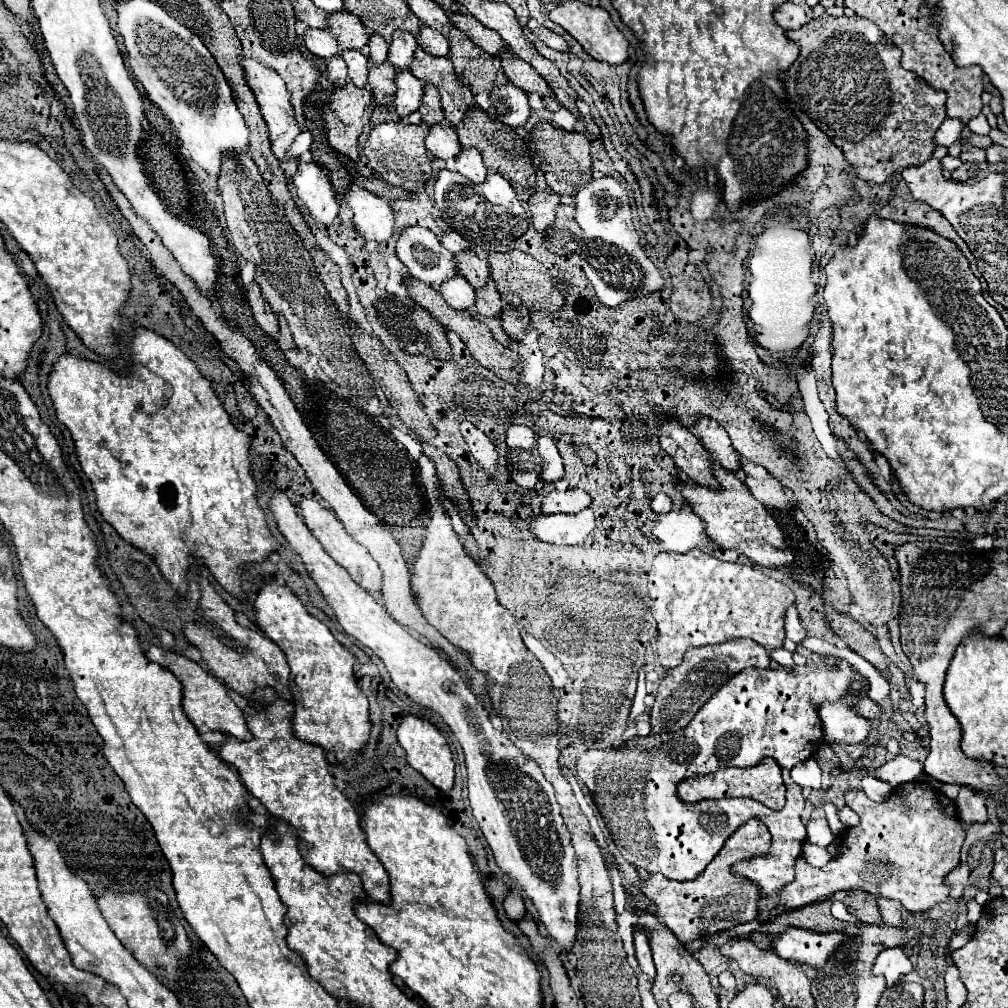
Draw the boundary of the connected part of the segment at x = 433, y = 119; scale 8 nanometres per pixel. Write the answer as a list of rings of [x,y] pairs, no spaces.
[[[425,84],[423,88],[423,100],[421,100],[421,106],[419,106],[419,112],[423,116],[423,122],[429,126],[429,124],[437,124],[441,122],[445,116],[443,116],[443,108],[441,108],[441,102],[439,102],[439,90],[431,84]]]

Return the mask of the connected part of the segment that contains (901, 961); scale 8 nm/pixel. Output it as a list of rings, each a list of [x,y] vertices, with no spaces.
[[[901,948],[883,950],[877,956],[877,962],[875,962],[875,968],[873,968],[873,972],[875,974],[883,974],[889,984],[899,982],[899,976],[905,976],[911,970],[913,970],[913,966],[911,966],[909,958],[905,956],[905,952]]]

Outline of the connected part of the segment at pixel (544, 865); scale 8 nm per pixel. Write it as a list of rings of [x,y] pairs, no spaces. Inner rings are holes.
[[[275,492],[271,500],[271,514],[277,528],[303,558],[309,576],[323,592],[327,604],[335,610],[337,622],[343,630],[371,648],[387,666],[393,684],[405,692],[413,702],[435,710],[457,736],[467,764],[467,786],[473,816],[477,818],[487,844],[493,850],[497,866],[509,874],[509,878],[521,886],[533,900],[541,914],[549,936],[563,948],[571,948],[577,932],[577,904],[579,904],[579,872],[575,864],[575,850],[571,846],[571,834],[567,832],[559,814],[553,786],[545,780],[541,768],[523,754],[505,732],[497,730],[477,700],[477,696],[461,680],[445,660],[439,658],[435,648],[425,646],[413,638],[403,626],[399,626],[383,608],[373,600],[369,592],[363,592],[343,568],[323,552],[323,546],[307,532],[297,508]]]

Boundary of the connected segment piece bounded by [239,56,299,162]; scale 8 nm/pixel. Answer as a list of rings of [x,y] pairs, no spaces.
[[[243,56],[239,60],[243,72],[245,72],[245,80],[247,80],[247,86],[253,90],[253,96],[259,104],[259,110],[261,110],[261,116],[269,128],[269,142],[271,142],[271,152],[281,160],[281,162],[287,162],[287,148],[293,144],[295,136],[299,134],[299,126],[297,126],[297,120],[293,116],[293,108],[291,108],[291,102],[289,102],[289,92],[285,88],[285,82],[281,80],[281,76],[275,72],[275,70],[269,70],[265,68],[263,64],[259,64],[257,60],[253,58],[247,58]]]

